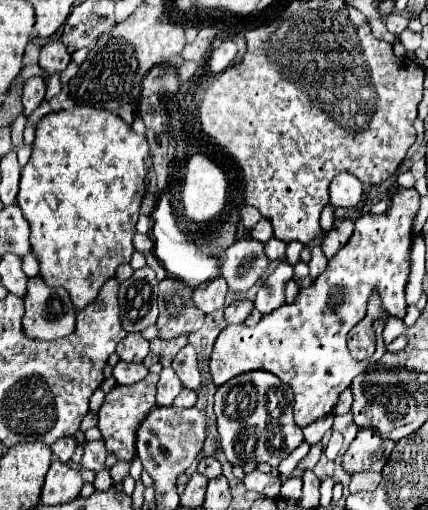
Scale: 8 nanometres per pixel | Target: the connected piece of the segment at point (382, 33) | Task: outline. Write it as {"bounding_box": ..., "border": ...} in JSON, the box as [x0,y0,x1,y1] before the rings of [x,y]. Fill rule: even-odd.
{"bounding_box":[369,18,397,44],"border":[[[381,18],[369,20],[369,24],[371,24],[371,28],[373,28],[373,34],[375,34],[379,40],[387,40],[389,44],[393,44],[393,42],[397,40],[397,36],[385,28],[385,22],[383,22]]]}

